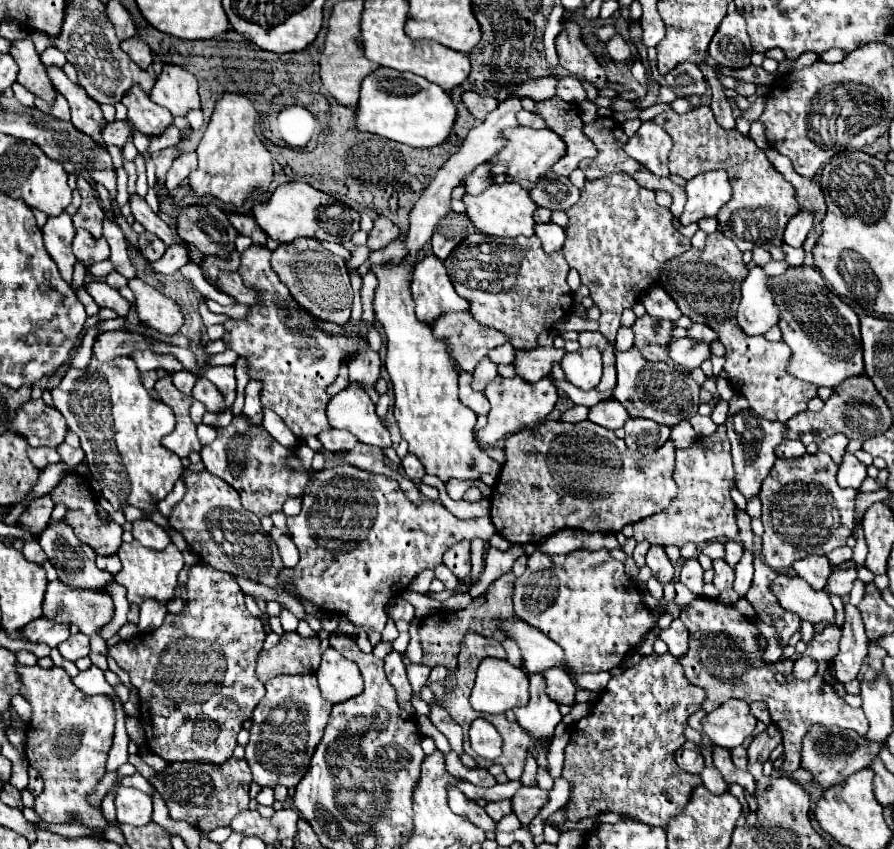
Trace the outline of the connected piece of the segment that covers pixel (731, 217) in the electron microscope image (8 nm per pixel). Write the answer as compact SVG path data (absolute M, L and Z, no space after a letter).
M696 107L690 113L676 113L676 111L664 111L656 117L656 123L660 123L660 127L672 137L674 147L668 155L670 161L670 173L678 173L684 179L690 179L694 175L706 173L706 171L714 171L714 169L724 169L728 173L730 185L732 185L732 199L718 211L716 219L722 227L722 233L726 237L730 237L736 247L740 251L750 251L756 245L768 249L772 245L782 245L782 235L784 235L784 227L788 223L788 219L798 213L800 205L796 203L796 191L792 191L792 185L772 167L772 163L768 163L768 157L764 155L764 151L760 147L756 147L754 139L750 135L742 135L738 129L724 129L716 123L714 113L710 107Z

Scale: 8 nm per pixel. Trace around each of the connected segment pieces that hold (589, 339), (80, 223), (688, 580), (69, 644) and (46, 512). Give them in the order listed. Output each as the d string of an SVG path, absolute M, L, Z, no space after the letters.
M584 331L584 333L580 333L578 341L580 341L580 345L582 345L582 347L598 345L600 349L604 349L604 345L610 345L610 343L608 343L608 339L604 339L604 335L600 335L598 331Z
M78 177L78 191L82 195L82 205L72 217L76 229L86 229L90 231L96 239L102 237L102 219L104 211L100 207L100 197L96 193L94 183L90 183L86 177Z
M688 559L684 561L682 565L682 571L680 571L680 581L696 595L702 593L702 587L704 587L704 569L702 565L698 563L698 559Z
M76 633L76 635L70 635L64 643L60 643L58 647L60 655L68 661L76 661L80 657L86 657L90 653L90 639L88 635L84 633Z
M42 495L38 499L34 499L28 507L28 513L20 515L18 521L22 521L26 527L30 527L34 533L40 535L40 531L48 525L48 519L50 519L50 513L54 509L54 503L52 503L52 497L50 495Z

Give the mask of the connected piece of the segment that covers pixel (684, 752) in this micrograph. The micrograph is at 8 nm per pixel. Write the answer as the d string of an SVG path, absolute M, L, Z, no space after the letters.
M686 741L678 751L676 751L676 763L680 769L688 773L702 773L704 769L704 757L700 755L700 747L692 741Z

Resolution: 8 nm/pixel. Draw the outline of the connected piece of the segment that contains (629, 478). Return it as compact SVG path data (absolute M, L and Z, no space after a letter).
M544 421L534 429L522 429L506 439L506 463L492 487L492 523L496 531L514 545L538 543L538 539L550 537L566 527L618 533L624 525L636 523L670 507L678 491L672 479L674 465L676 447L672 439L652 455L638 457L626 447L624 439L614 435L614 431L592 421Z

